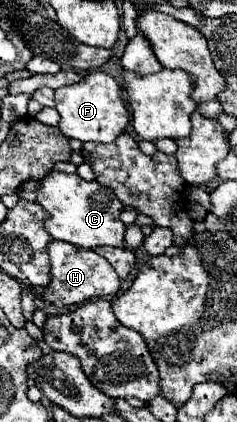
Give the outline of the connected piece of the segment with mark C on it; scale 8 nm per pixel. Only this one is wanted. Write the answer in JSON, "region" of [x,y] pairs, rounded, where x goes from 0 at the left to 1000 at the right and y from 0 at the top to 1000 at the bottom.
{"region":[[[219,405],[177,424],[152,476],[211,509],[194,519],[194,547],[228,566],[287,571],[346,590],[388,590],[388,595],[439,581],[532,590],[532,566],[523,566],[532,533],[506,524],[515,481],[498,476],[481,453],[422,438],[414,429],[354,429],[329,415]]]}

